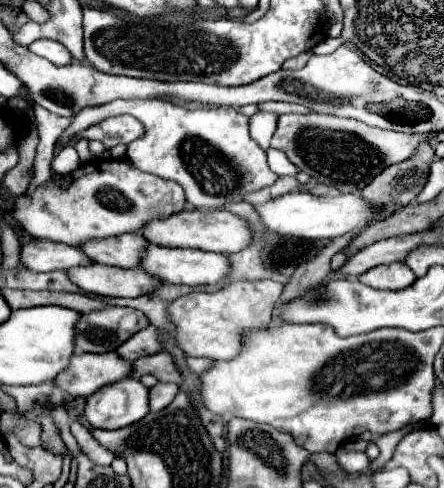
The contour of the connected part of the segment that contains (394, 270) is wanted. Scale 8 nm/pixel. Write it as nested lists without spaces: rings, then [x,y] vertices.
[[[394,262],[364,272],[360,276],[360,282],[378,290],[404,290],[406,286],[412,286],[416,282],[416,274],[406,264]]]

